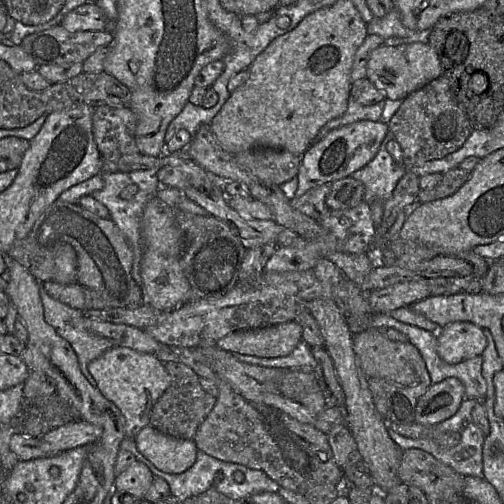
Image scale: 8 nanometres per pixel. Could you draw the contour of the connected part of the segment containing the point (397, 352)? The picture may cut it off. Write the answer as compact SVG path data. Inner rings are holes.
M374 328L353 334L352 343L365 376L378 379L386 392L388 403L386 424L414 423L417 401L432 384L419 350L408 341L392 341Z

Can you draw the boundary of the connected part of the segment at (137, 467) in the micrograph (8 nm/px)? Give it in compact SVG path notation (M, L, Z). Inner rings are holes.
M135 461L116 476L114 490L132 495L138 501L144 499L152 485L154 475L142 462Z

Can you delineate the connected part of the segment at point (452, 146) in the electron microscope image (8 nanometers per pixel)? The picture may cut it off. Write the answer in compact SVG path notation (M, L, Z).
M444 75L404 98L388 126L401 146L405 175L397 184L391 198L384 203L383 219L376 228L372 244L379 248L382 247L383 238L395 223L398 214L405 207L411 207L417 203L420 177L416 169L429 161L442 159L457 151L474 130L474 126L454 96L448 78Z

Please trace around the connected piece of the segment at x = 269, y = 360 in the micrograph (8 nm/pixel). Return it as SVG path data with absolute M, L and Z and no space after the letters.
M303 339L286 356L256 357L239 353L232 354L242 362L262 367L288 368L304 372L313 372L316 367L316 361L311 353L311 347Z

